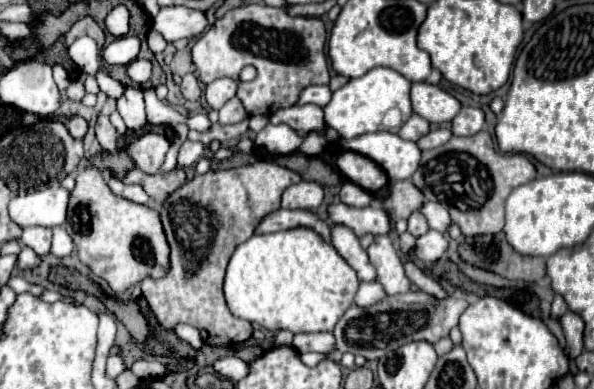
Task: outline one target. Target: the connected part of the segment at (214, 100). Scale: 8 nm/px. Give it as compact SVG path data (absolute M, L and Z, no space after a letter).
M218 78L206 86L206 102L214 108L220 110L224 102L228 102L238 90L238 82L232 78Z

